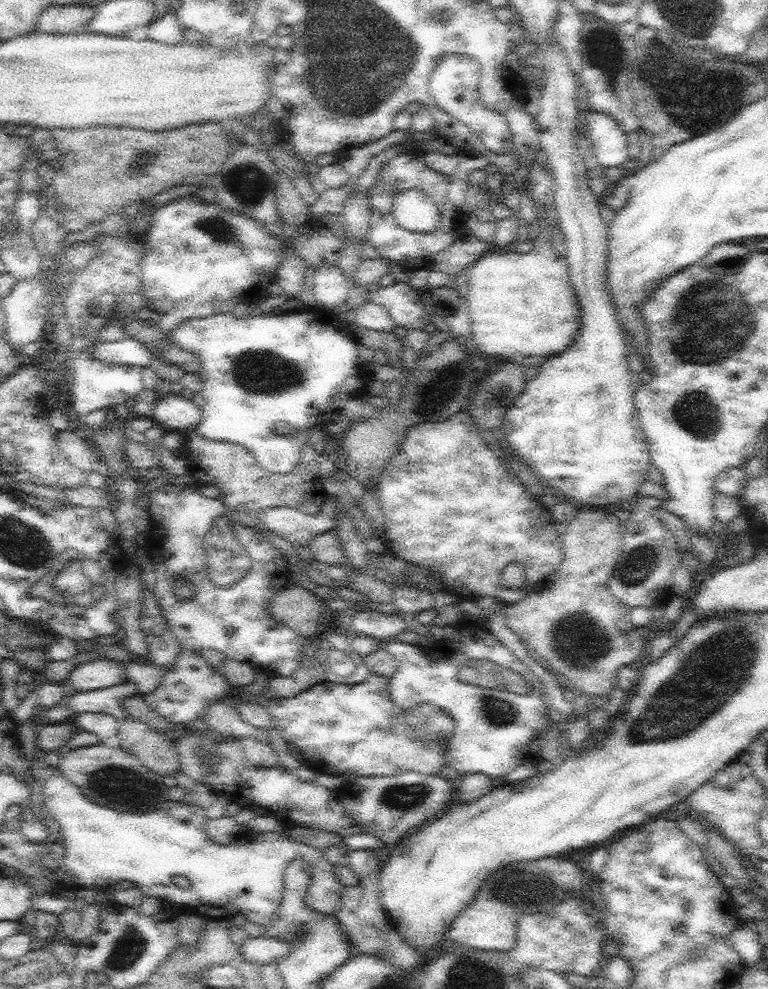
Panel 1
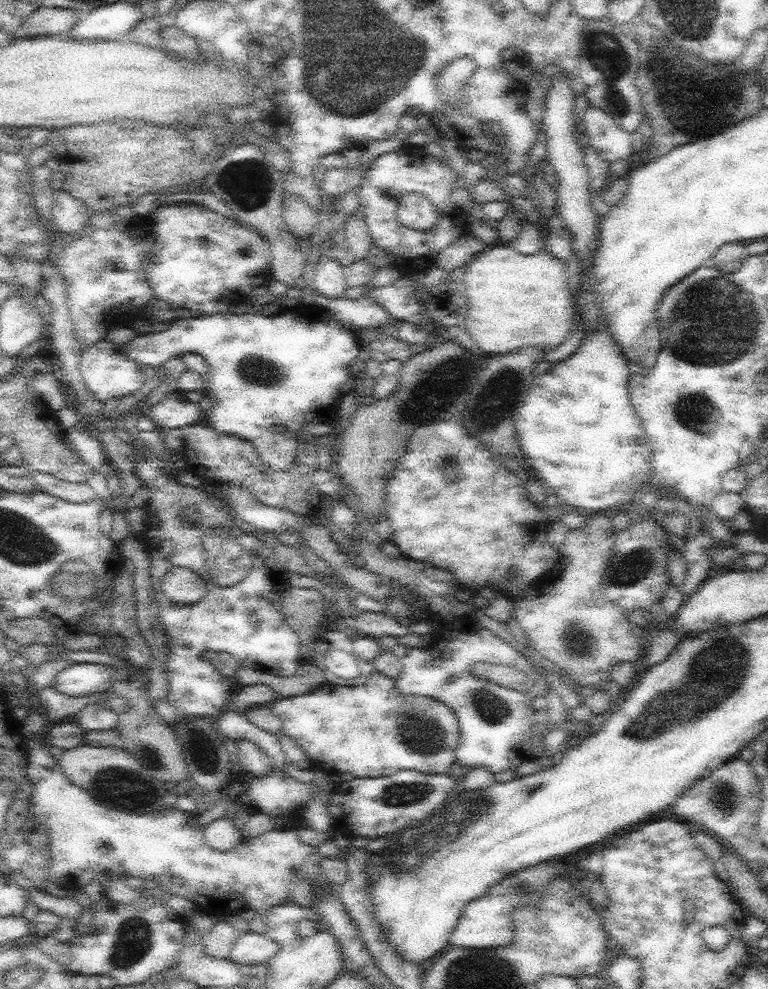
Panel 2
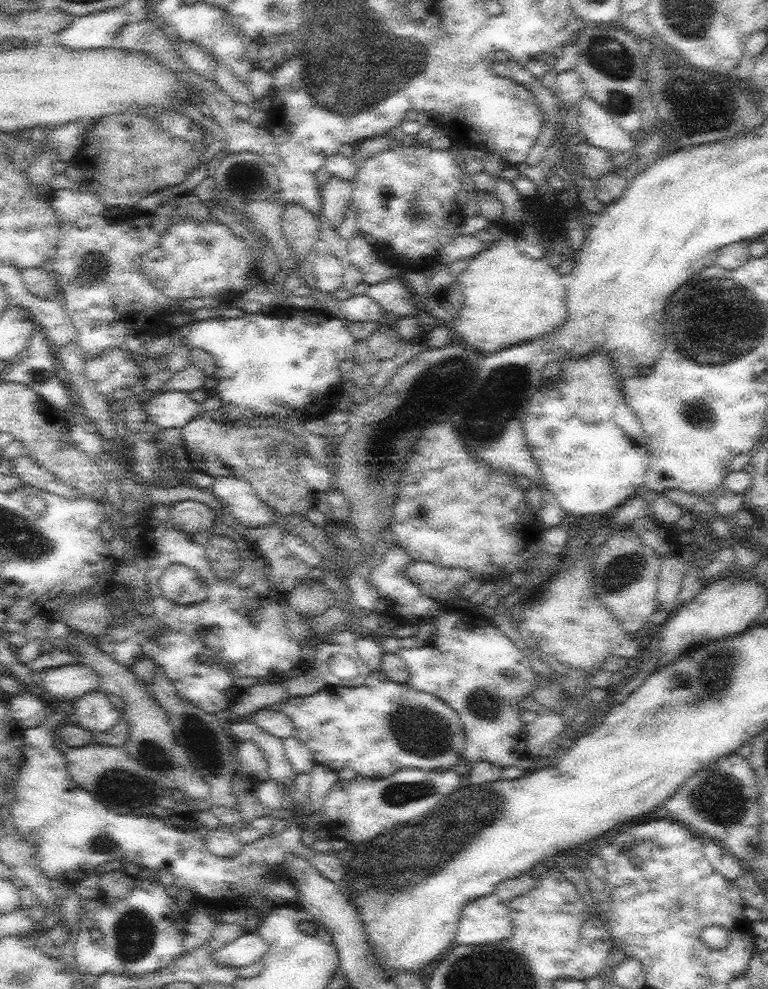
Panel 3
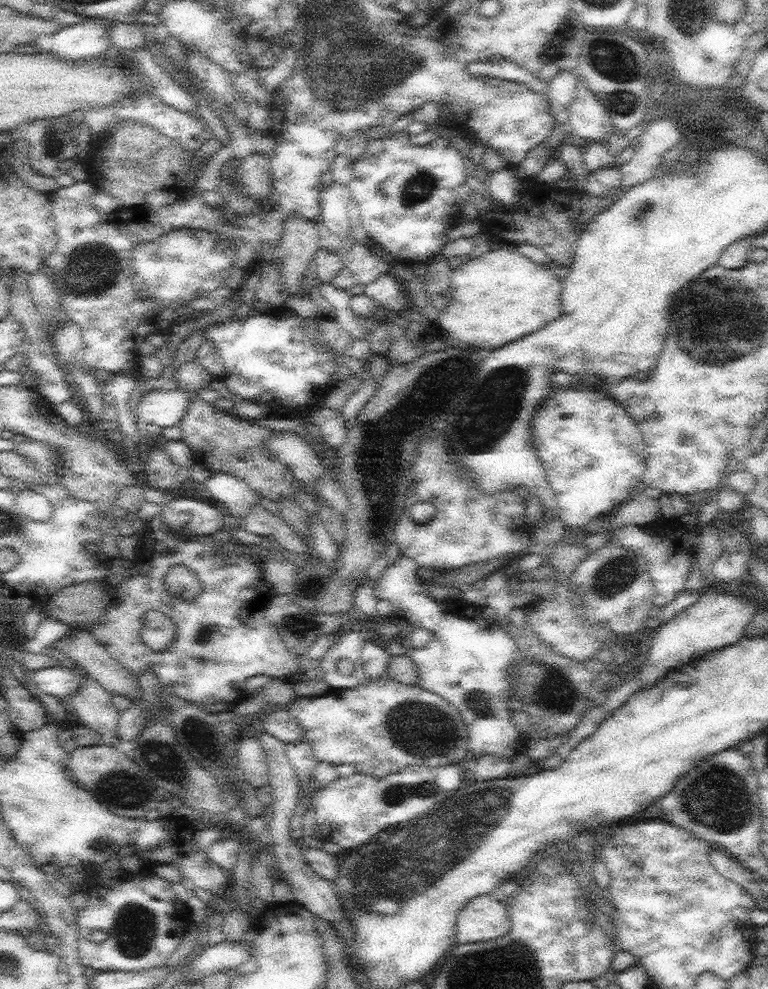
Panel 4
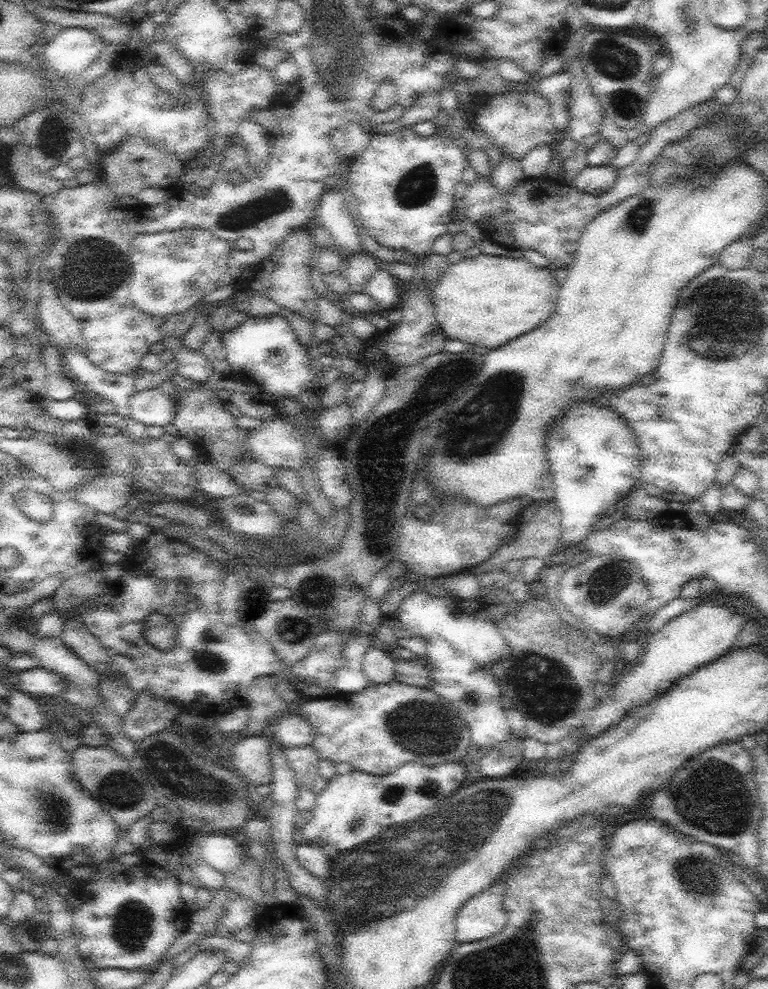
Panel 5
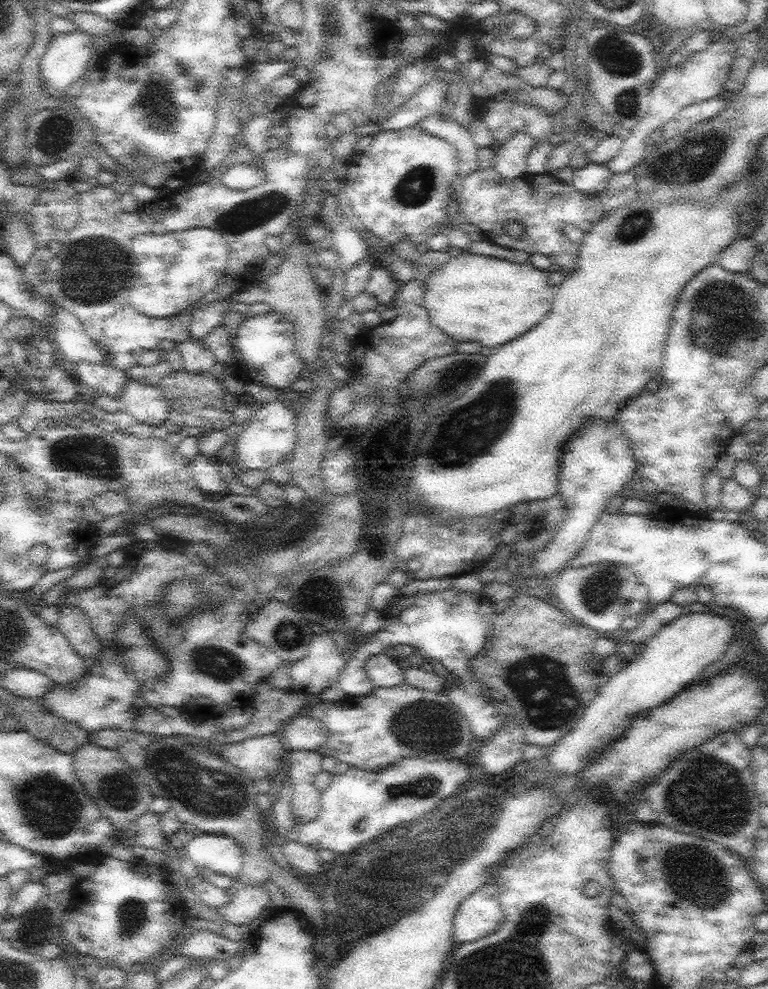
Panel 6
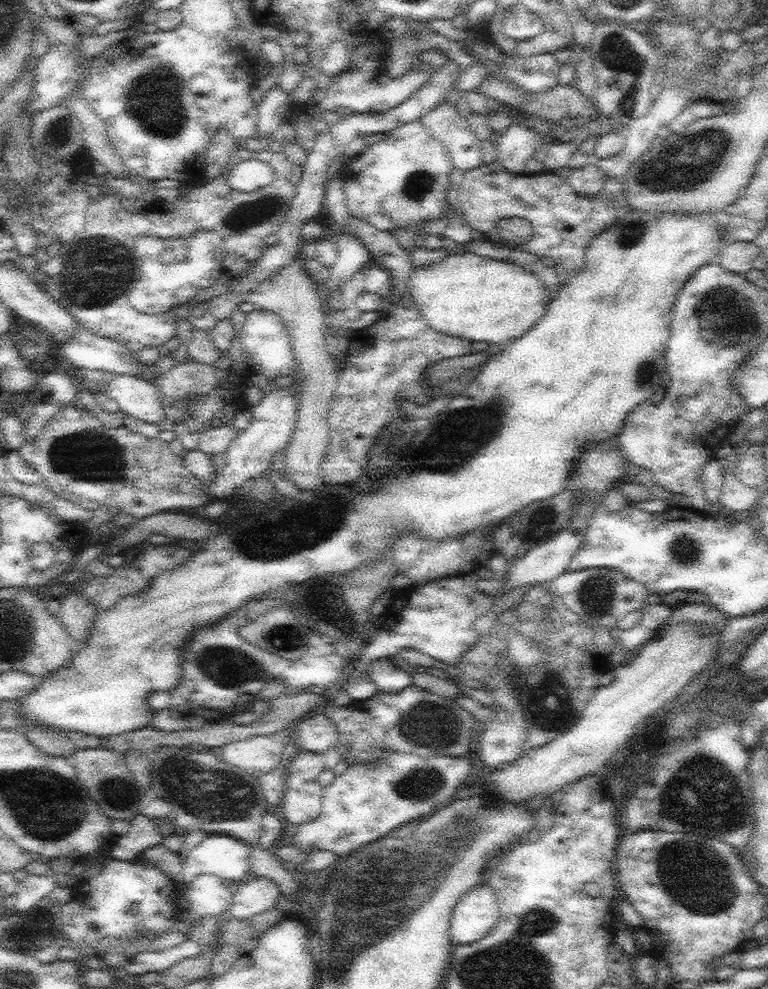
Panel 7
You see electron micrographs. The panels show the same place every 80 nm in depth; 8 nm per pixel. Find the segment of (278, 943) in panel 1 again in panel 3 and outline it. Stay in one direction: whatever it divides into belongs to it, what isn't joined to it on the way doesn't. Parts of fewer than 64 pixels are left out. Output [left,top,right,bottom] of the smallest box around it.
[211,930,269,968]

